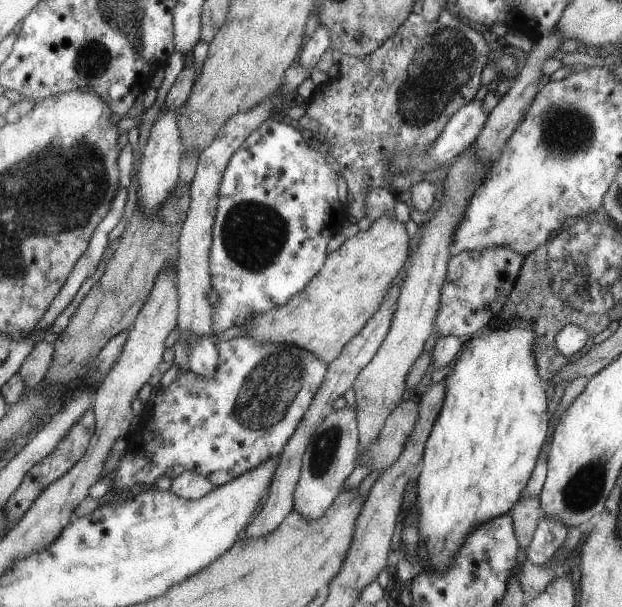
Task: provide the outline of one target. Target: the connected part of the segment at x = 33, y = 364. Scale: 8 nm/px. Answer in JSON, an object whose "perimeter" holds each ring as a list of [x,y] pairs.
{"perimeter":[[[39,341],[33,346],[29,356],[24,358],[18,373],[24,380],[25,392],[31,388],[37,388],[43,380],[49,370],[49,364],[53,360],[53,352],[55,352],[55,348],[51,343]]]}

